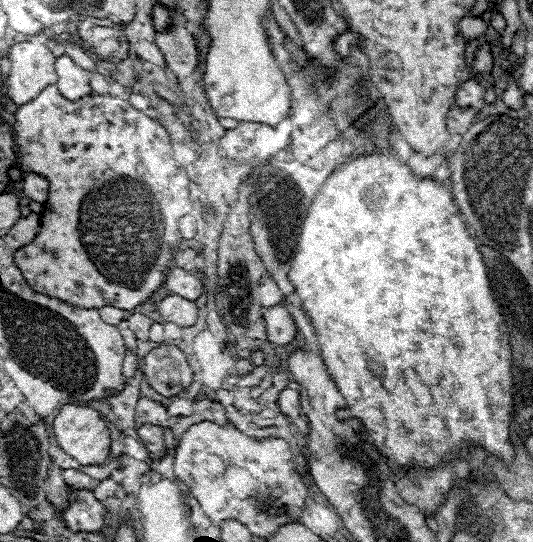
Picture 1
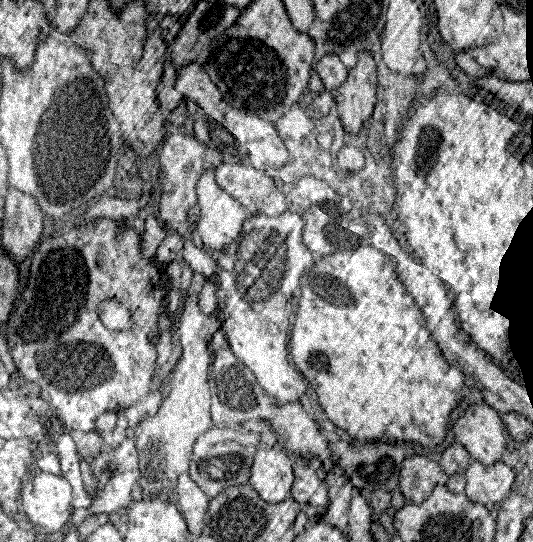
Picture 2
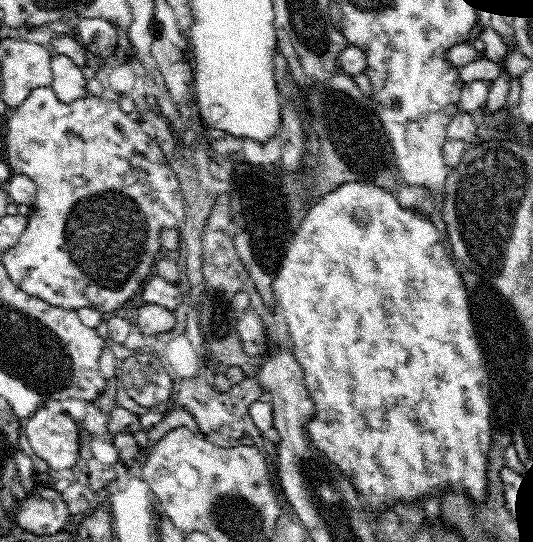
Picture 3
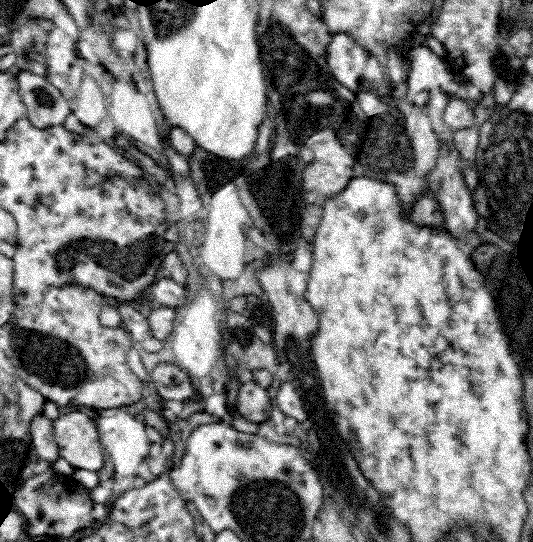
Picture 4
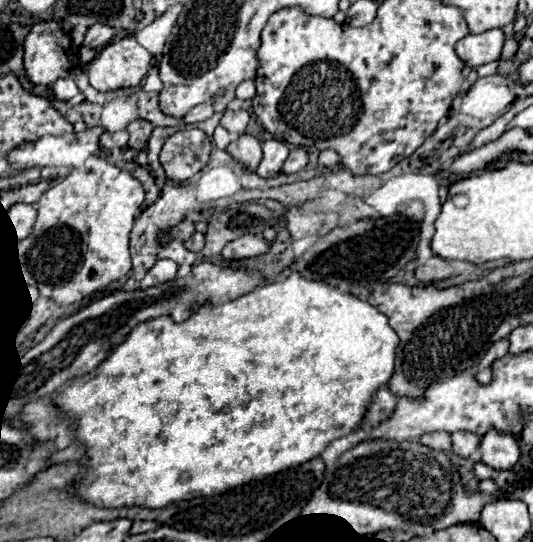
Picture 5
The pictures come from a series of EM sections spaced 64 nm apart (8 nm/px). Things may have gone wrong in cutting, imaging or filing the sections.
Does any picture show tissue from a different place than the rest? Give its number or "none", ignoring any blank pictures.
2

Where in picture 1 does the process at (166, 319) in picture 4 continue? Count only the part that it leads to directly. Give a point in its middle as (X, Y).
(183, 312)

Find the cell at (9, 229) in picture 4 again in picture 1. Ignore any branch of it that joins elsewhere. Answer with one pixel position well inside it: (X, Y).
(35, 188)

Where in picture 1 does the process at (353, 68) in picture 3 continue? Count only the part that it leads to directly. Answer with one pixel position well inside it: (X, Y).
(344, 44)

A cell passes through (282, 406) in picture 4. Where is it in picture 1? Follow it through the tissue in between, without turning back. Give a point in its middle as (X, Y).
(289, 400)

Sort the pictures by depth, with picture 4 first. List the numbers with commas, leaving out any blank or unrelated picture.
4, 5, 3, 1

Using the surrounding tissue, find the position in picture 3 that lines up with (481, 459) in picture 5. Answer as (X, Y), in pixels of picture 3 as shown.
(475, 115)

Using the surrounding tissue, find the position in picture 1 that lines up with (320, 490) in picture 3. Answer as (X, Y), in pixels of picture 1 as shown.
(347, 473)

